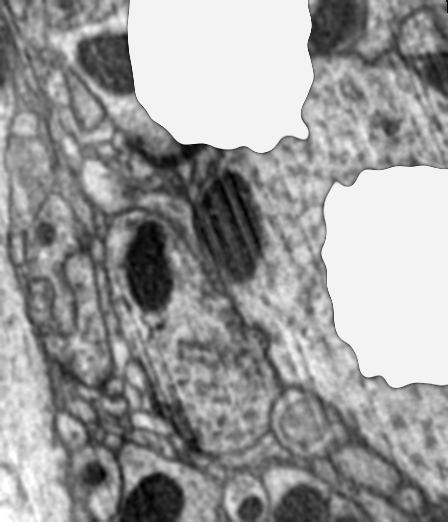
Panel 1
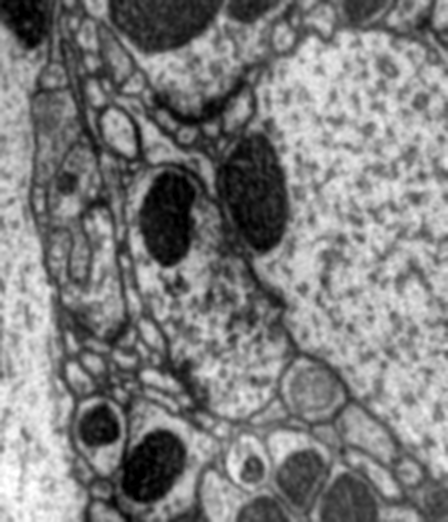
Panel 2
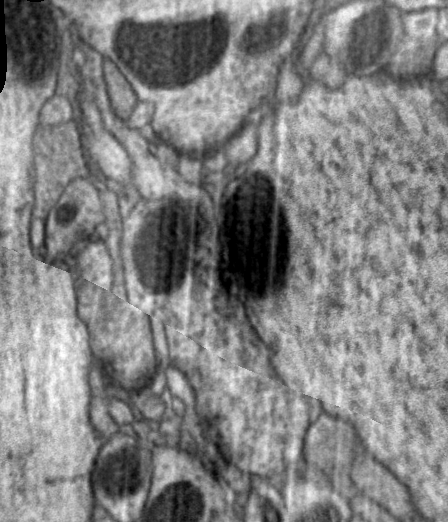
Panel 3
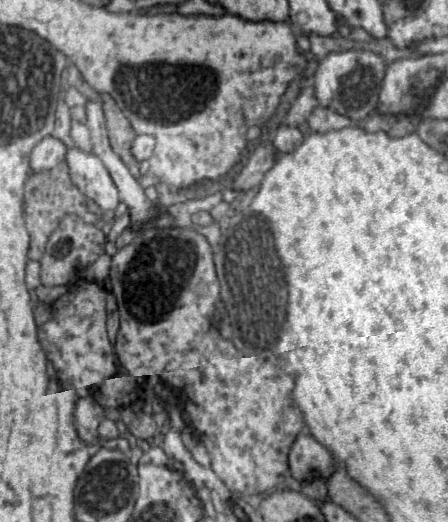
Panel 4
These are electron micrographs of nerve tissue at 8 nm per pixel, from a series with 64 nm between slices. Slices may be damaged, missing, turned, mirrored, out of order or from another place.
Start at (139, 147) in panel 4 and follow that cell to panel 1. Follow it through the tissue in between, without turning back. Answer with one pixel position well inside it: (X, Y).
(89, 137)

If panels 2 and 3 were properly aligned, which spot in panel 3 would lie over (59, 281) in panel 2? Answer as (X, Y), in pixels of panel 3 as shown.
(88, 328)

